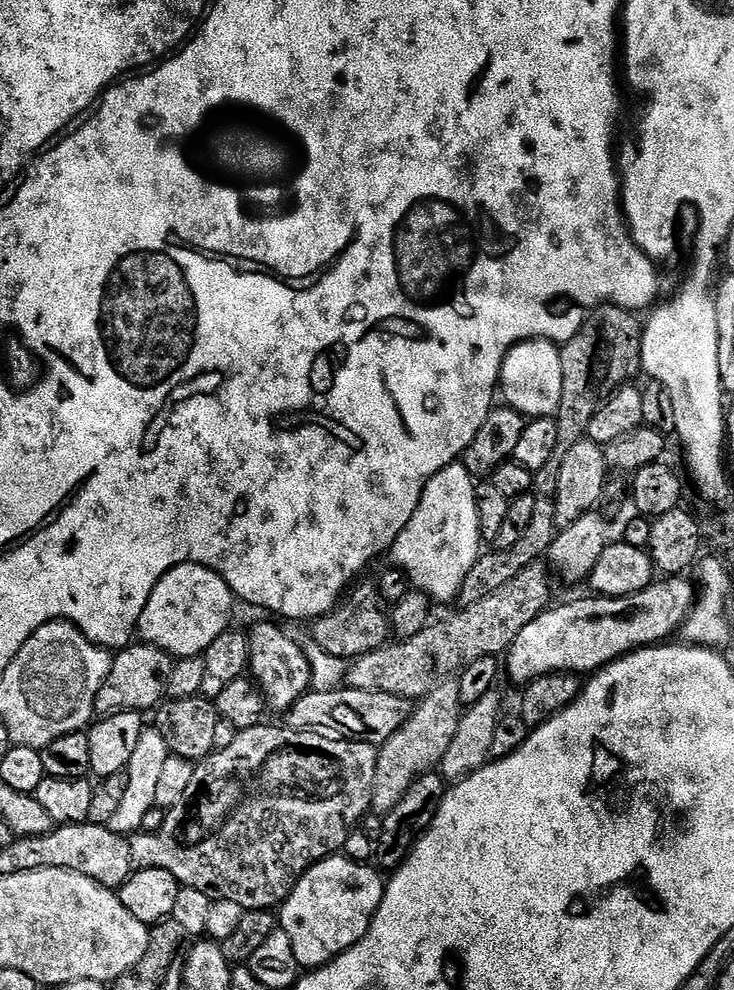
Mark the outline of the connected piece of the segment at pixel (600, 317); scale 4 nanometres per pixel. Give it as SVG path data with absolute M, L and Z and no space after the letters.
M605 306L589 315L583 326L560 348L562 358L562 402L555 414L558 426L557 453L570 450L579 440L585 439L588 428L584 420L592 416L611 398L622 384L641 371L640 338L642 324L627 308Z

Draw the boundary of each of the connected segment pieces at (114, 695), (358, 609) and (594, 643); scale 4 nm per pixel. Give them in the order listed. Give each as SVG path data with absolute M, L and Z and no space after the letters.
M136 642L127 648L119 649L112 656L110 674L106 682L102 682L102 690L98 690L96 712L101 717L112 716L115 712L151 713L168 696L173 663L173 657L152 644Z
M357 583L331 612L327 612L311 625L311 639L327 654L336 655L345 662L370 654L375 648L384 647L390 640L390 616L384 600L380 597L379 587L375 583L359 584Z
M660 578L638 594L597 595L592 598L596 600L549 607L514 638L506 653L506 676L508 672L514 683L526 686L551 672L595 674L637 648L651 648L675 637L672 635L683 629L698 599L697 585L684 579L688 578Z

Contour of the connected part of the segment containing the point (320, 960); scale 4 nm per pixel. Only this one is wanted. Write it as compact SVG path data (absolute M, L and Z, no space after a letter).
M333 854L312 865L296 883L279 909L278 924L290 934L294 958L298 958L301 969L321 968L362 939L384 897L386 880L379 874L371 863Z

